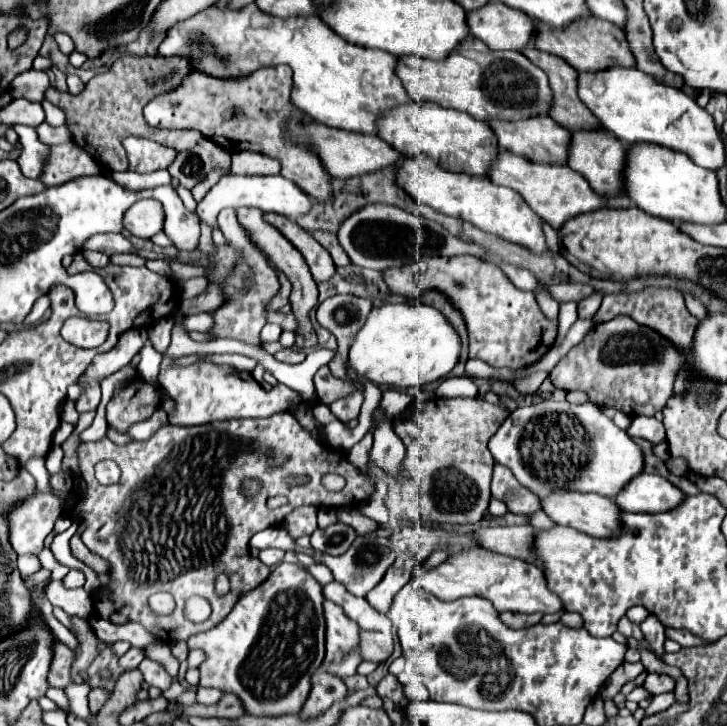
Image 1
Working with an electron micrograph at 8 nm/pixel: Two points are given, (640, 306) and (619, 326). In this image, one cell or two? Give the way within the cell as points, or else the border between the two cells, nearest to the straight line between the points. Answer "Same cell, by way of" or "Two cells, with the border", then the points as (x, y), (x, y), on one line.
Two cells, with the border (596, 324), (612, 320), (618, 315), (627, 315), (634, 319), (636, 323), (657, 331), (657, 334), (665, 337), (676, 348)

